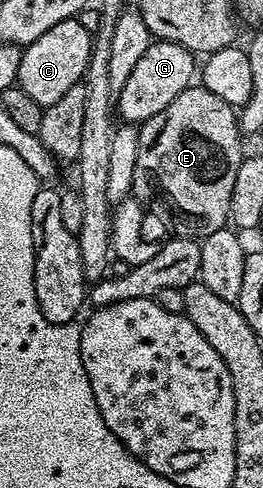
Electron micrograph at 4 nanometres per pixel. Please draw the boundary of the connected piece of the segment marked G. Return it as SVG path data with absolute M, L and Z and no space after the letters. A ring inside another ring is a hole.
M153 41L149 49L145 49L141 61L129 73L129 81L117 92L117 115L123 123L141 125L153 113L161 113L177 93L181 93L185 88L192 86L194 77L197 75L197 59L189 50L176 43L165 43Z

